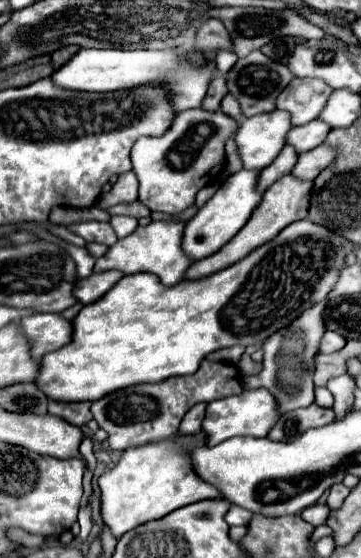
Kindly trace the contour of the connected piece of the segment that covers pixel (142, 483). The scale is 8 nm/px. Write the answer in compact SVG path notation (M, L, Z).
M203 433L191 437L169 437L159 443L133 447L123 451L119 463L99 477L101 517L115 539L147 521L165 517L179 507L219 497L215 487L203 483L191 469L187 451L197 445L203 445Z

